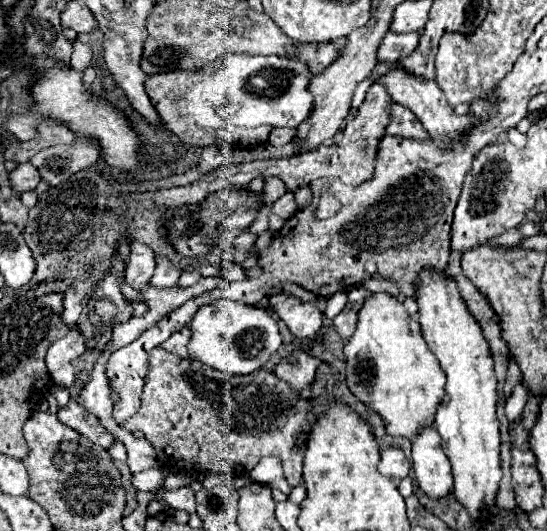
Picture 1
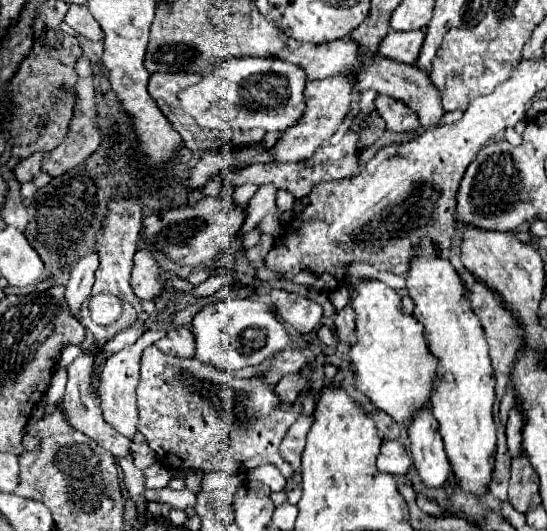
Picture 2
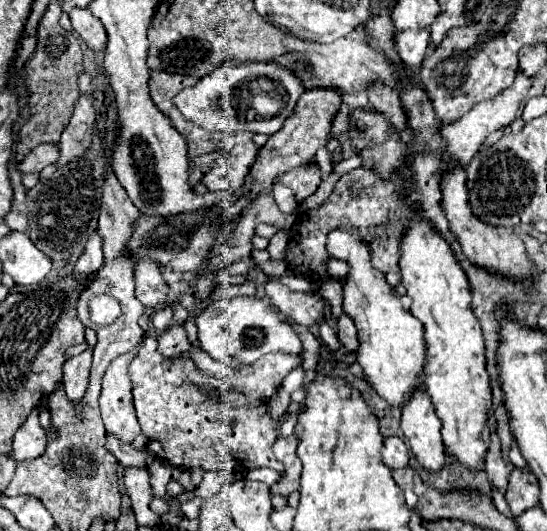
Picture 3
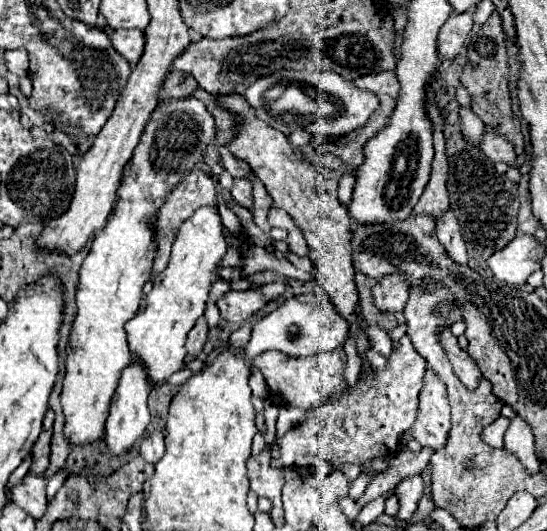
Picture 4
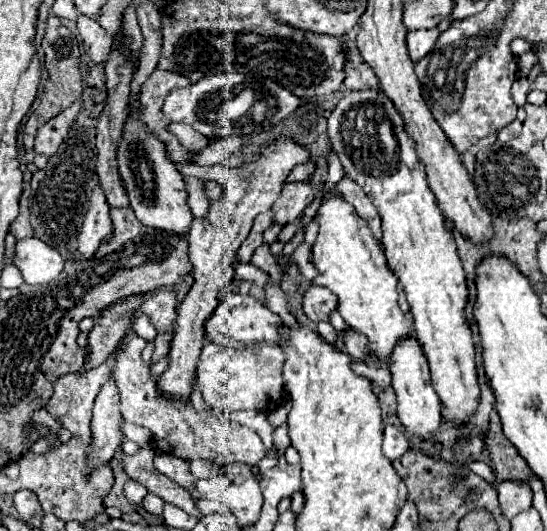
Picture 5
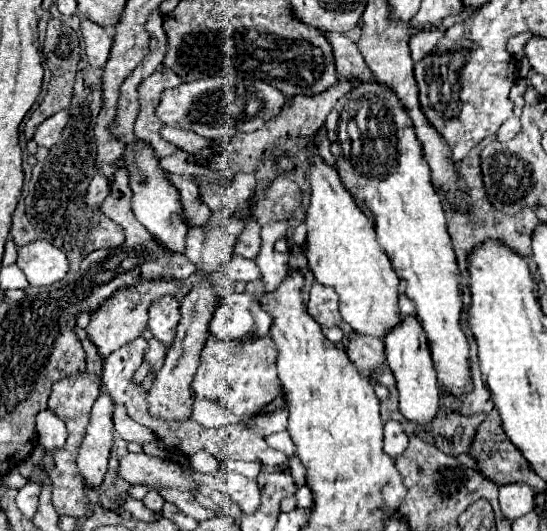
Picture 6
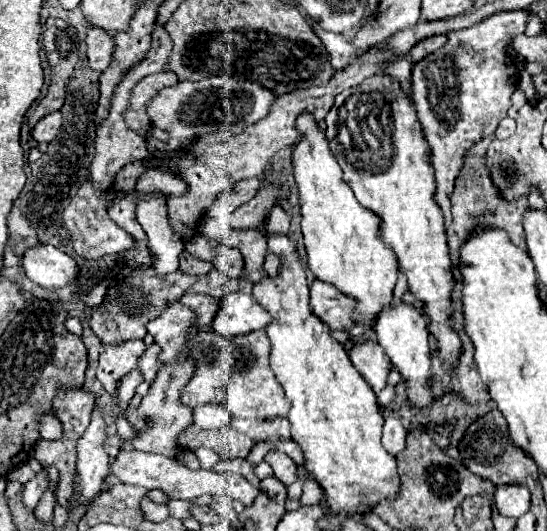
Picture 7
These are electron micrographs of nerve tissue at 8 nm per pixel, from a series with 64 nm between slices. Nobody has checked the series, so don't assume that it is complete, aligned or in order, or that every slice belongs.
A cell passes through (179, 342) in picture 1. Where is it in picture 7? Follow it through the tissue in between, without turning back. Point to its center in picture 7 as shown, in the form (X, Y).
(149, 365)

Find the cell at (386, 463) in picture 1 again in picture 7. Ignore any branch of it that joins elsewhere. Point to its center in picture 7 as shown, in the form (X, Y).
(394, 435)

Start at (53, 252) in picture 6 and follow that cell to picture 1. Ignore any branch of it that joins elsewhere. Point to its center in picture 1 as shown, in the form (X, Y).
(6, 247)

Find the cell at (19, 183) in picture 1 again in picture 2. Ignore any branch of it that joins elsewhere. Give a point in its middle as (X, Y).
(29, 169)

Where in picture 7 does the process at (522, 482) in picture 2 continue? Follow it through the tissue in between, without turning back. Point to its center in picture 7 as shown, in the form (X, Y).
(511, 501)

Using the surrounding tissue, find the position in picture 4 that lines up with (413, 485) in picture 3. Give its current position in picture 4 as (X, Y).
(133, 485)

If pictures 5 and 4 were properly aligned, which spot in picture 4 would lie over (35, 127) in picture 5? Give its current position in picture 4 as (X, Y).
(511, 127)

